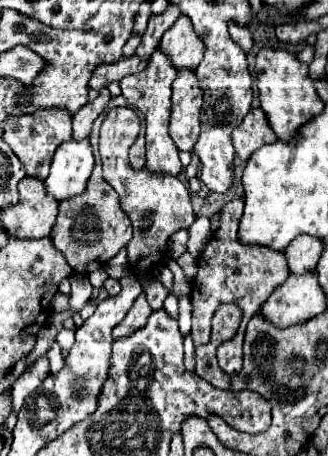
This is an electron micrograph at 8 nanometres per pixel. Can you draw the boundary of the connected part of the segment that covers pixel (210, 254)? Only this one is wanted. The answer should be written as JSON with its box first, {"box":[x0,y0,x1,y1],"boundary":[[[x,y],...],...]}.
{"box":[190,198,290,374],"boundary":[[[240,198],[226,202],[222,206],[220,226],[212,234],[210,242],[206,244],[204,252],[198,258],[198,274],[194,278],[194,288],[190,294],[194,346],[202,346],[210,342],[210,318],[214,316],[220,304],[234,302],[244,310],[244,318],[238,328],[238,334],[232,340],[218,346],[218,364],[226,374],[238,374],[242,368],[242,340],[248,320],[260,312],[260,306],[268,300],[268,296],[290,276],[284,254],[276,254],[274,250],[264,250],[264,246],[240,246],[236,238],[236,230],[242,210],[244,210],[244,202]]]}

